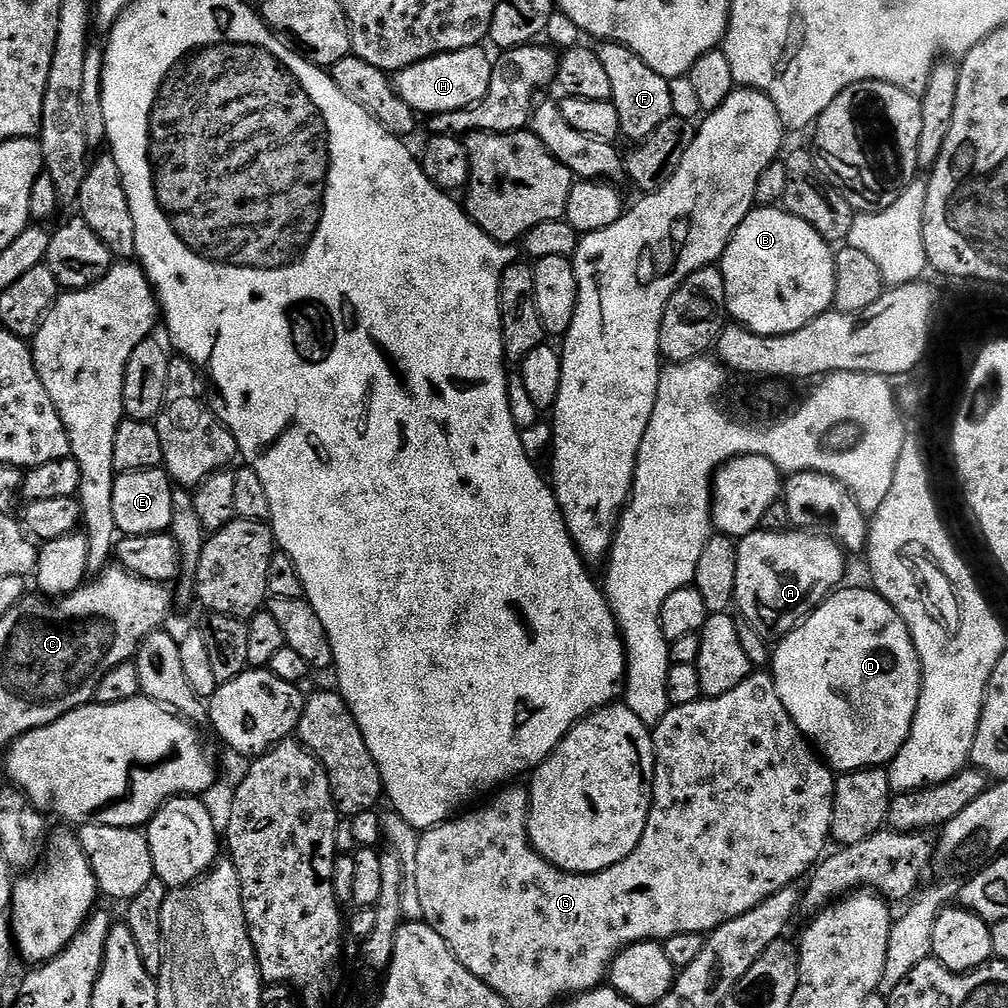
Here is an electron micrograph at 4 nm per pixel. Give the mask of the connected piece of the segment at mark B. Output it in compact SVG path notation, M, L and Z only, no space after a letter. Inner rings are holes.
M756 206L744 221L734 230L724 255L718 261L722 278L726 282L727 315L742 328L749 328L754 334L781 336L794 330L802 330L814 318L833 307L834 266L836 257L833 245L794 214L780 206Z

